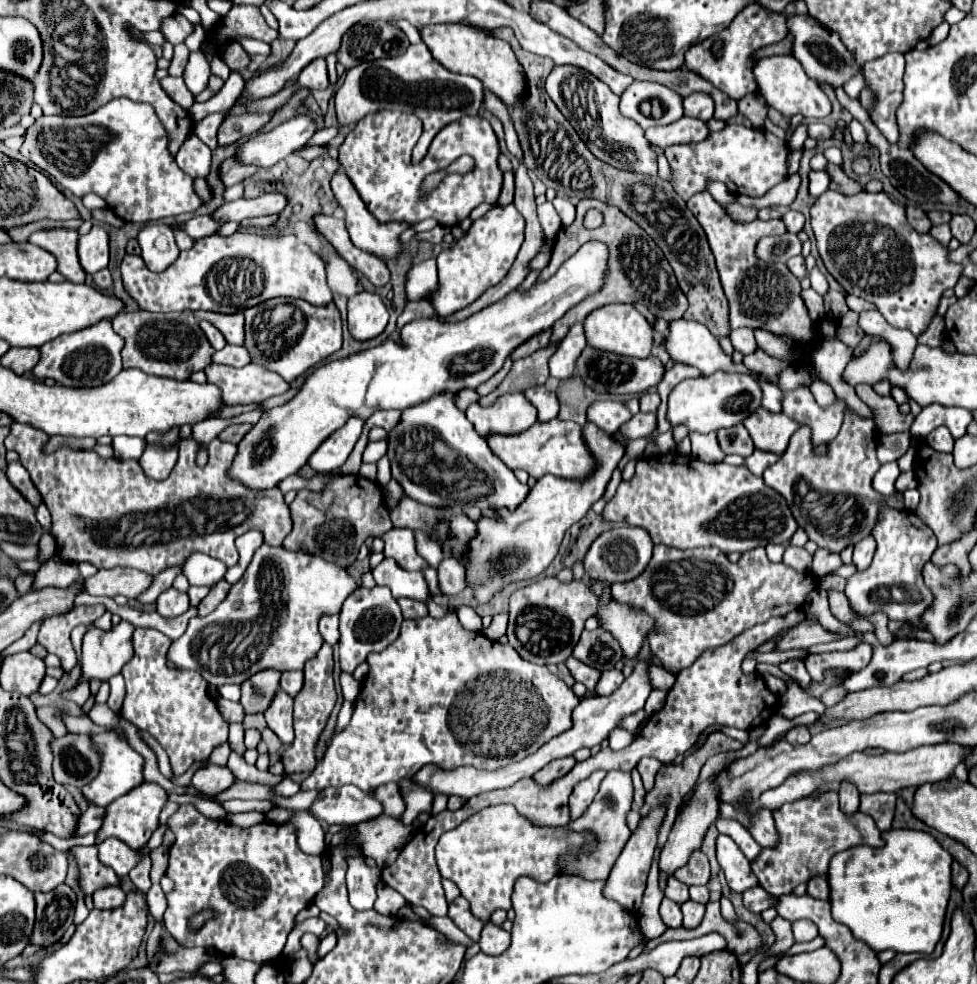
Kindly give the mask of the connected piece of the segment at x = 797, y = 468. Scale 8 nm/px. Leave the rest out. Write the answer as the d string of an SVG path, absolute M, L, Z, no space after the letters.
M851 409L847 411L847 423L843 423L837 439L829 443L827 455L815 457L811 453L809 427L799 427L781 459L763 473L763 481L785 497L799 527L809 533L809 539L833 553L871 535L881 501L903 509L901 493L895 499L887 499L871 487L871 479L881 467L875 457L877 435L873 419L857 417Z

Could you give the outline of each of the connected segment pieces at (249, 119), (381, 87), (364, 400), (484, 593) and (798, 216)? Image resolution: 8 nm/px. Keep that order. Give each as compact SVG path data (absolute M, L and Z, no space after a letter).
M269 113L263 115L231 115L227 117L219 127L219 145L231 145L239 141L241 137L253 135L261 125L265 125L271 119Z
M423 43L411 45L401 57L367 61L353 69L347 69L343 85L335 93L335 111L339 125L357 123L367 113L375 113L379 109L395 109L417 115L423 121L423 135L413 149L411 163L419 163L425 157L429 143L443 125L457 121L463 115L477 115L481 103L483 83L475 77L447 71L433 59L431 51Z
M599 241L585 243L573 257L569 257L559 271L543 283L535 283L527 293L511 291L501 301L481 309L479 313L467 317L459 323L439 323L437 319L417 319L407 323L399 331L399 341L385 341L383 345L377 345L373 349L349 355L345 359L327 363L319 369L315 369L307 381L303 383L303 389L285 405L273 407L261 415L257 425L241 439L237 445L237 455L227 471L229 479L241 481L247 489L271 489L281 479L297 473L299 467L303 467L309 459L309 455L351 415L359 415L361 419L369 419L379 409L409 409L413 405L419 405L433 397L435 393L451 393L471 387L475 389L479 383L487 381L503 361L511 355L511 351L527 341L529 337L537 335L543 329L549 329L559 317L565 315L567 309L583 301L587 295L595 293L603 285L603 273L607 265L607 247Z
M587 423L585 425L587 445L599 455L599 471L595 477L585 479L583 483L571 483L569 479L559 479L553 475L545 475L537 481L537 485L529 491L523 503L515 509L495 509L497 517L481 515L477 523L477 533L467 543L467 551L463 555L463 567L467 571L467 587L473 589L477 603L487 603L495 593L505 589L509 583L533 579L547 569L553 557L559 551L561 539L565 531L583 519L583 515L591 509L595 501L603 497L603 491L611 479L613 469L621 461L625 449L605 431Z
M790 210L783 215L783 221L787 225L788 232L799 233L803 229L806 219L802 213Z

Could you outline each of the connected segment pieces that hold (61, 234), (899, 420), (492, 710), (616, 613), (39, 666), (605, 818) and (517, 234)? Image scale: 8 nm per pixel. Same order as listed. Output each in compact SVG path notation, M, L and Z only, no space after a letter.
M45 229L37 231L29 237L29 241L37 247L47 249L57 259L57 271L73 283L85 283L87 273L83 271L77 255L79 235L75 229Z
M857 385L855 393L873 409L875 423L883 433L909 433L909 427L915 417L911 413L901 413L893 397L877 395L871 385Z
M449 609L449 613L441 619L435 619L431 615L425 615L421 619L405 619L399 637L385 647L379 653L371 653L367 655L367 663L369 663L369 671L361 683L361 691L355 699L355 711L351 715L349 725L333 737L325 757L321 759L321 763L317 763L317 767L309 773L309 777L301 783L301 789L323 789L323 787L341 787L345 783L351 783L355 787L359 787L361 791L371 791L373 787L379 787L383 783L399 783L401 779L411 777L415 771L419 771L419 767L423 767L425 763L435 763L441 769L455 769L461 765L473 765L477 769L497 769L507 765L509 761L519 761L525 755L535 753L543 743L547 743L547 739L563 733L567 727L571 727L571 711L573 707L579 703L579 699L573 695L571 687L567 687L557 675L553 675L547 667L529 663L525 659L519 657L519 653L511 647L511 645L501 645L499 641L491 641L489 637L485 637L483 633L473 633L461 627L457 615L453 609Z
M599 601L597 615L601 619L601 627L619 639L625 657L637 657L639 647L647 641L647 631L653 627L653 621L645 613L619 605L617 601L611 601L609 605Z
M29 651L7 655L3 659L1 687L7 691L31 695L37 691L43 677L45 677L45 663L39 657L31 655Z
M625 771L607 773L607 777L601 781L601 789L599 789L597 797L593 799L591 807L587 809L587 813L569 823L569 827L573 831L583 831L583 829L593 831L595 839L585 845L585 853L577 855L575 859L563 859L561 861L563 873L581 875L585 879L607 879L609 877L609 871L611 871L615 859L619 857L619 853L623 851L623 847L631 835L631 831L625 823L625 817L627 817L627 811L631 809L631 803L633 803L631 775Z
M513 205L493 207L483 217L479 217L459 241L443 249L437 255L439 291L435 291L431 297L435 311L439 315L449 315L457 309L463 309L473 303L485 289L499 283L507 275L521 249L523 227L525 221Z

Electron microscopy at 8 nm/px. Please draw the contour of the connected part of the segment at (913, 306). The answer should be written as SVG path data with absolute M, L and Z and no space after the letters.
M825 191L811 207L811 227L817 239L817 251L835 277L835 281L847 291L869 303L873 303L889 325L897 329L909 329L913 335L927 331L931 319L937 313L939 299L945 289L955 287L961 267L947 261L947 247L939 245L933 237L915 233L907 223L905 207L893 203L885 193L857 193L843 195L839 191Z

